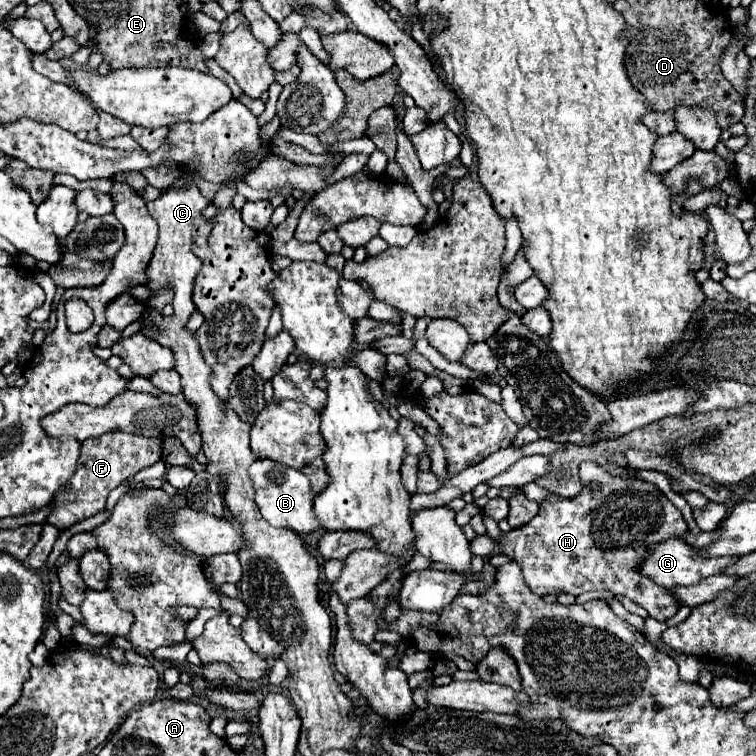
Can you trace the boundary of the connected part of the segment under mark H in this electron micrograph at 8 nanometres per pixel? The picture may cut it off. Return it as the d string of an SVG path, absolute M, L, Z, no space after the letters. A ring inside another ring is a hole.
M593 461L581 463L579 477L583 481L583 489L577 497L563 499L549 493L549 497L541 501L539 513L527 525L503 533L503 539L497 541L499 553L513 557L521 565L523 579L535 595L557 595L561 591L571 595L581 595L587 591L611 591L615 595L625 595L643 609L647 609L649 617L657 621L667 621L677 613L677 601L667 589L659 587L647 577L641 577L635 569L637 563L641 563L641 557L645 557L649 545L687 533L687 523L681 511L653 483L611 475L605 467Z

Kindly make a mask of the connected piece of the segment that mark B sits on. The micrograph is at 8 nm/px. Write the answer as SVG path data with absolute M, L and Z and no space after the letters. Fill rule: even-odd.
M257 459L251 467L249 467L249 477L255 489L255 503L263 515L265 521L269 521L269 525L273 527L285 527L291 529L295 533L311 533L317 531L317 519L313 517L313 491L309 485L309 479L297 471L291 469L289 465L281 465L275 463L271 459Z

